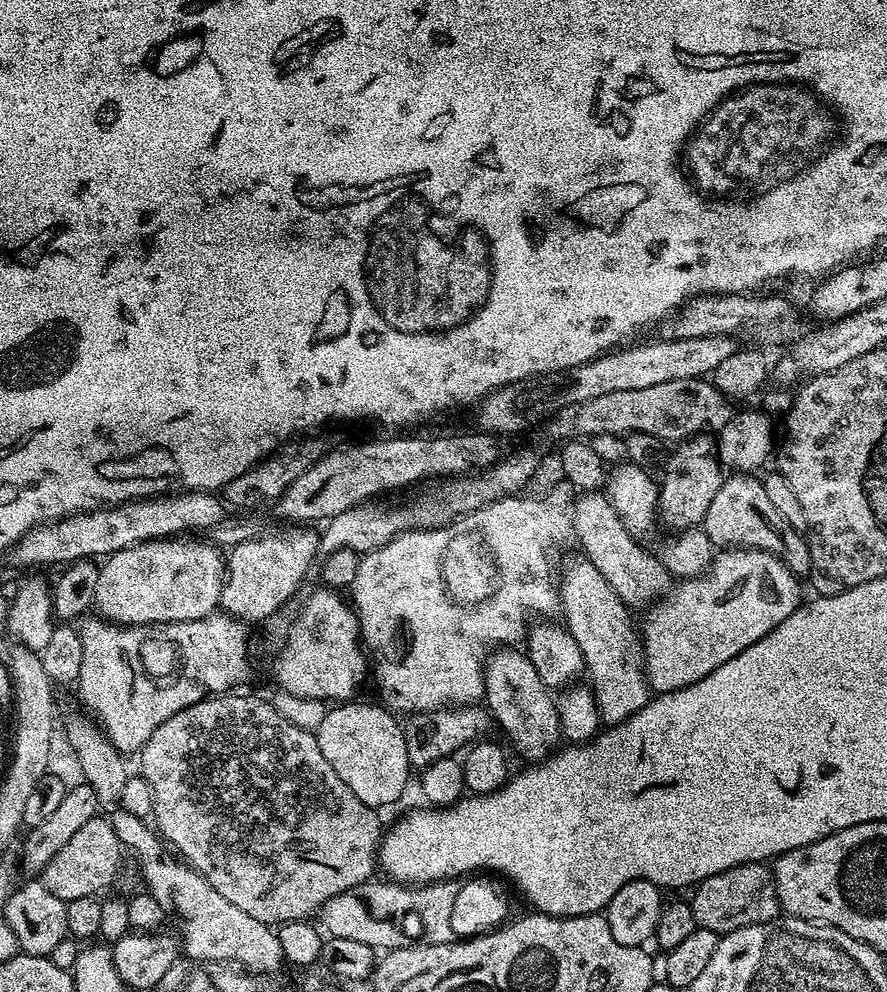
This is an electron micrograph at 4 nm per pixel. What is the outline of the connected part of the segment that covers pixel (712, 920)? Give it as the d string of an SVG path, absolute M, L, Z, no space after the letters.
M764 862L754 864L739 864L730 870L722 870L718 874L708 876L695 885L696 892L690 897L692 917L698 928L705 928L717 934L733 932L751 924L768 924L781 915L782 909L774 891L774 881L769 865Z

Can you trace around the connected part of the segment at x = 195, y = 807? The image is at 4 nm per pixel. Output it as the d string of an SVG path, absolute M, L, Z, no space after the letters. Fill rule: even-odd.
M212 694L199 700L196 704L178 710L170 718L166 718L150 734L139 753L139 771L148 785L152 787L152 806L154 821L160 826L163 837L176 842L185 852L190 854L192 861L208 880L238 910L250 914L250 918L258 918L258 922L269 926L281 926L292 921L303 921L312 912L315 913L330 898L343 892L350 892L367 885L373 879L372 871L378 868L378 849L382 844L382 827L377 809L371 808L342 778L338 778L338 770L326 762L326 754L322 754L322 746L318 746L315 731L294 726L282 714L278 714L275 703L259 700L256 696L232 696L236 694Z

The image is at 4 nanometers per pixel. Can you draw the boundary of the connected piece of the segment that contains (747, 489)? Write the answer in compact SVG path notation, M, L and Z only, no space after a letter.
M736 474L733 477L733 480L732 477L726 478L718 494L714 494L702 521L703 532L709 536L709 542L720 550L737 546L771 547L776 540L772 528L782 524L782 517L771 501L765 481L756 474Z

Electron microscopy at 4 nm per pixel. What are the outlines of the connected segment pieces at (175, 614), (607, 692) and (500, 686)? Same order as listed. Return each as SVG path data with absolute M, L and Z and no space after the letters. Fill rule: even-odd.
M159 538L145 540L132 548L111 553L108 562L100 571L94 585L94 604L109 621L116 622L121 618L120 608L132 622L142 624L165 624L175 620L201 620L204 616L213 615L221 607L226 581L226 556L212 544L196 538Z
M587 558L579 559L568 560L561 572L559 569L558 604L562 612L564 608L566 628L581 648L587 671L592 671L591 683L601 717L608 722L619 722L648 704L650 685L642 671L641 657L632 656L632 620L621 593L598 574Z
M500 646L496 649L498 649L497 652L493 656L491 653L484 665L484 696L486 701L488 700L489 705L487 704L487 707L494 715L495 721L497 718L501 726L504 727L504 732L508 735L509 740L507 740L507 743L513 749L516 747L525 756L525 761L535 762L542 760L561 743L562 729L560 727L557 701L554 699L554 696L548 693L547 686L549 685L546 683L546 680L540 676L535 666L531 664L531 659L527 654L521 651L521 649L519 652L519 647Z

